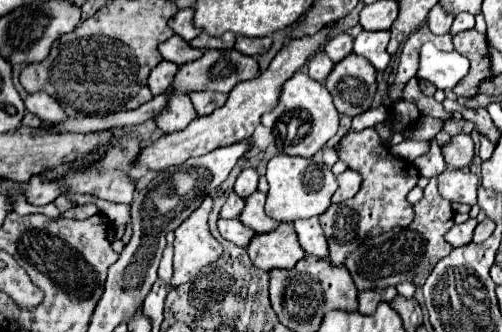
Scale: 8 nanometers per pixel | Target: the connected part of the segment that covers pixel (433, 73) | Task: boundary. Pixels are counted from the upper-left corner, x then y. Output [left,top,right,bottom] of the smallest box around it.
[416,42,470,88]

